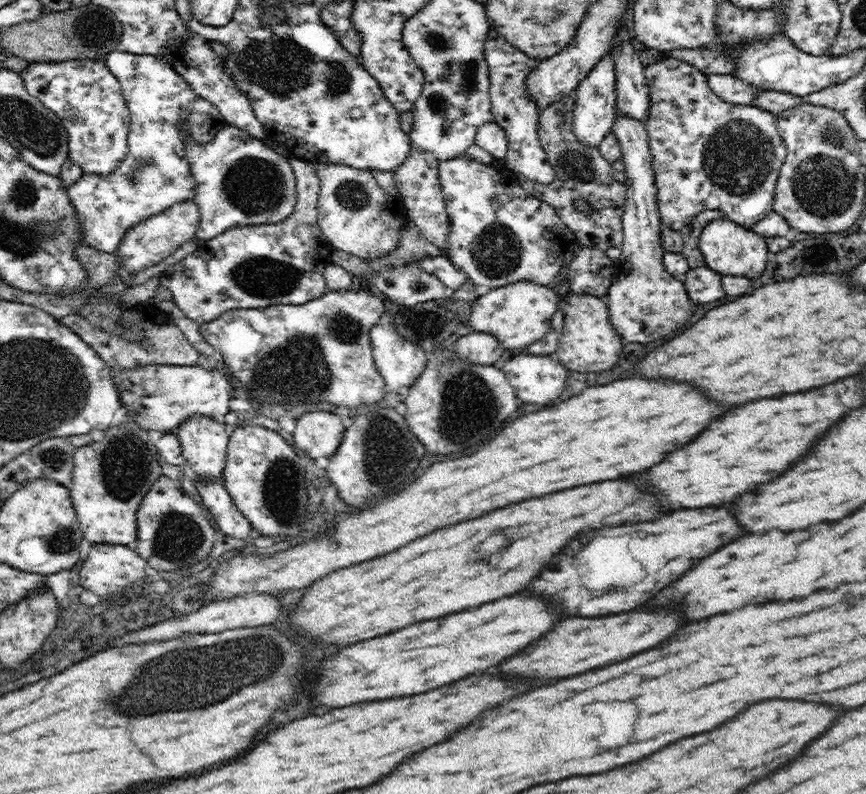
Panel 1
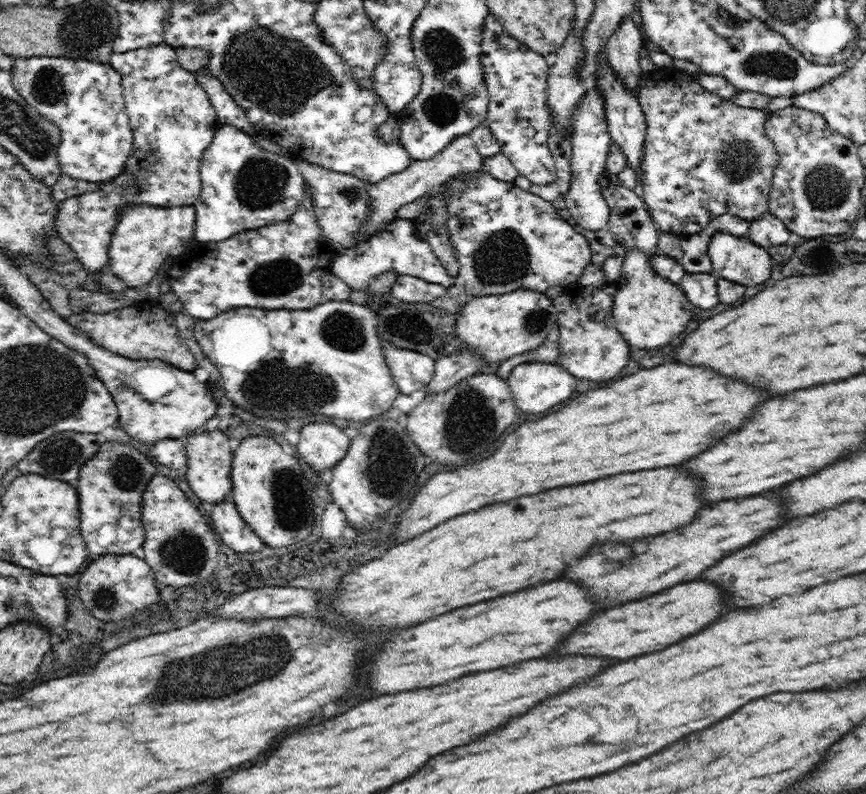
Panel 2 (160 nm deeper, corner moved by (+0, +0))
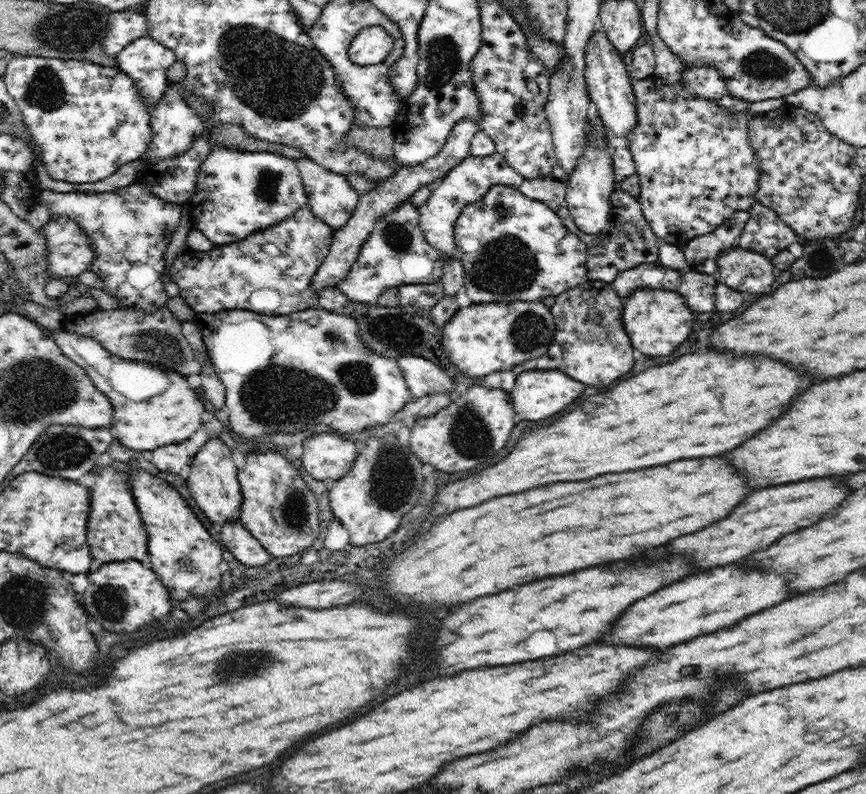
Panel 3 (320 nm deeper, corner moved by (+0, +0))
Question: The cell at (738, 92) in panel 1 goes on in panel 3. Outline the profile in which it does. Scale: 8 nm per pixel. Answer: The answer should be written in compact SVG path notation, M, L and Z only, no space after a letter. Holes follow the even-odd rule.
M710 66L684 67L681 85L702 98L718 100L727 93L726 81L720 71Z

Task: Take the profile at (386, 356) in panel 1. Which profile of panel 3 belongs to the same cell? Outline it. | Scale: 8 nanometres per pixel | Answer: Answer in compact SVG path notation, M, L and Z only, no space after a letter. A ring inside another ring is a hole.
M406 356L397 361L408 391L414 399L430 396L434 392L450 392L455 395L460 392L460 386L454 384L454 379L426 358Z

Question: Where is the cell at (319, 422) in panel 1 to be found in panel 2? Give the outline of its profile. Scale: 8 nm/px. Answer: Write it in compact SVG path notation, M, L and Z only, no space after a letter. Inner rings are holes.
M328 422L308 424L300 432L297 454L310 468L327 474L348 452L350 438Z

